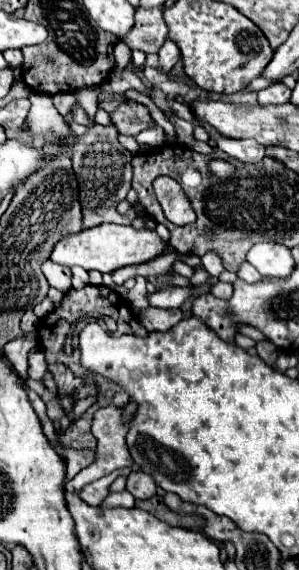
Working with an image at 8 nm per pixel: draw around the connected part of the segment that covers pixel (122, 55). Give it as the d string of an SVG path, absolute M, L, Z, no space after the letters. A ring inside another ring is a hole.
M117 42L114 46L114 58L116 58L116 64L114 64L114 74L122 74L124 66L130 62L130 48L124 44L124 42Z

